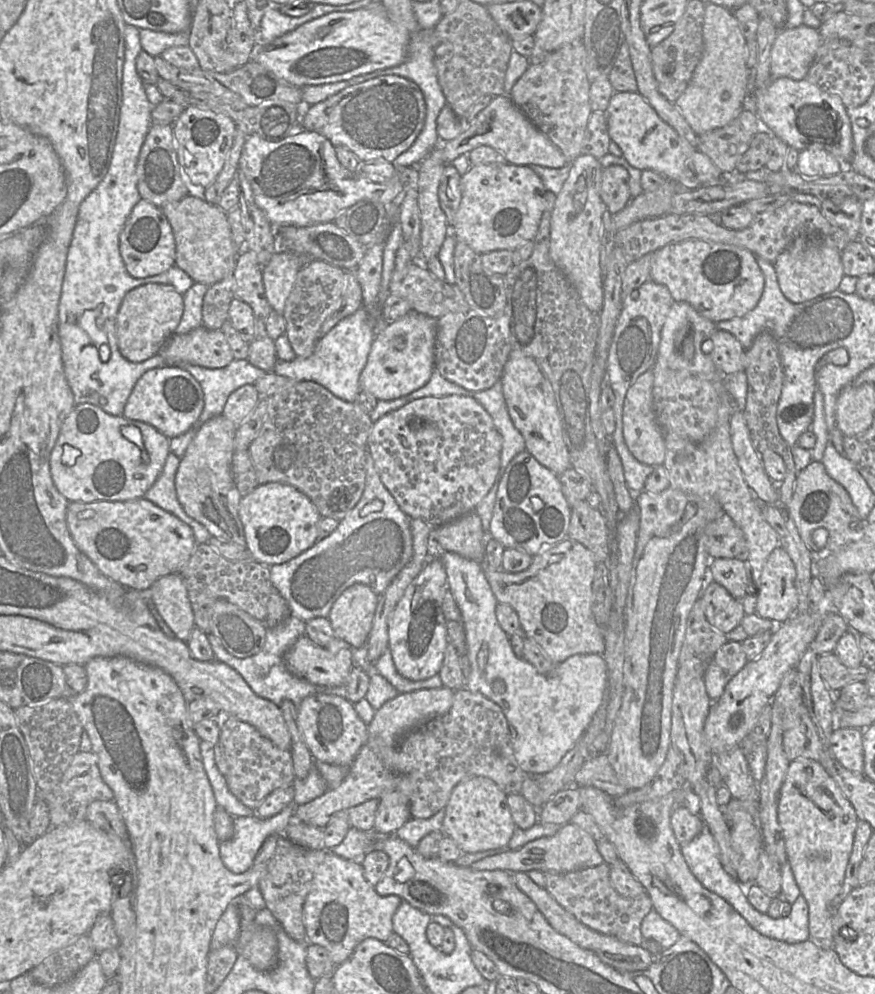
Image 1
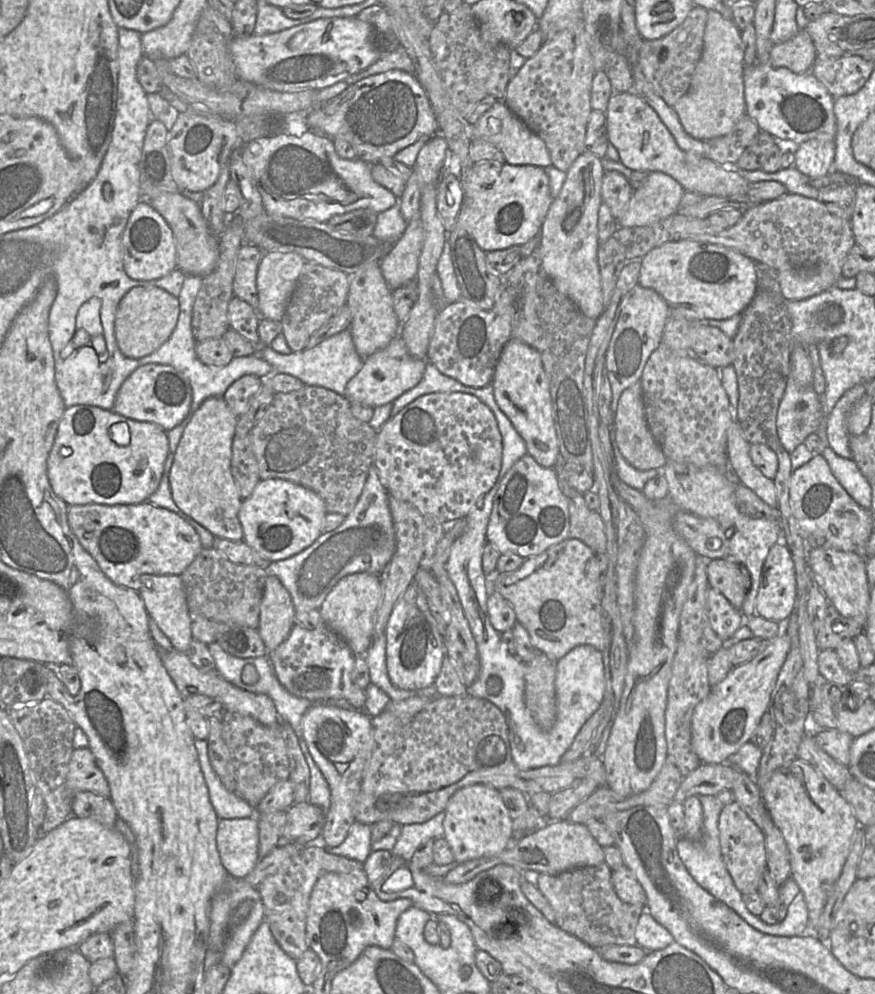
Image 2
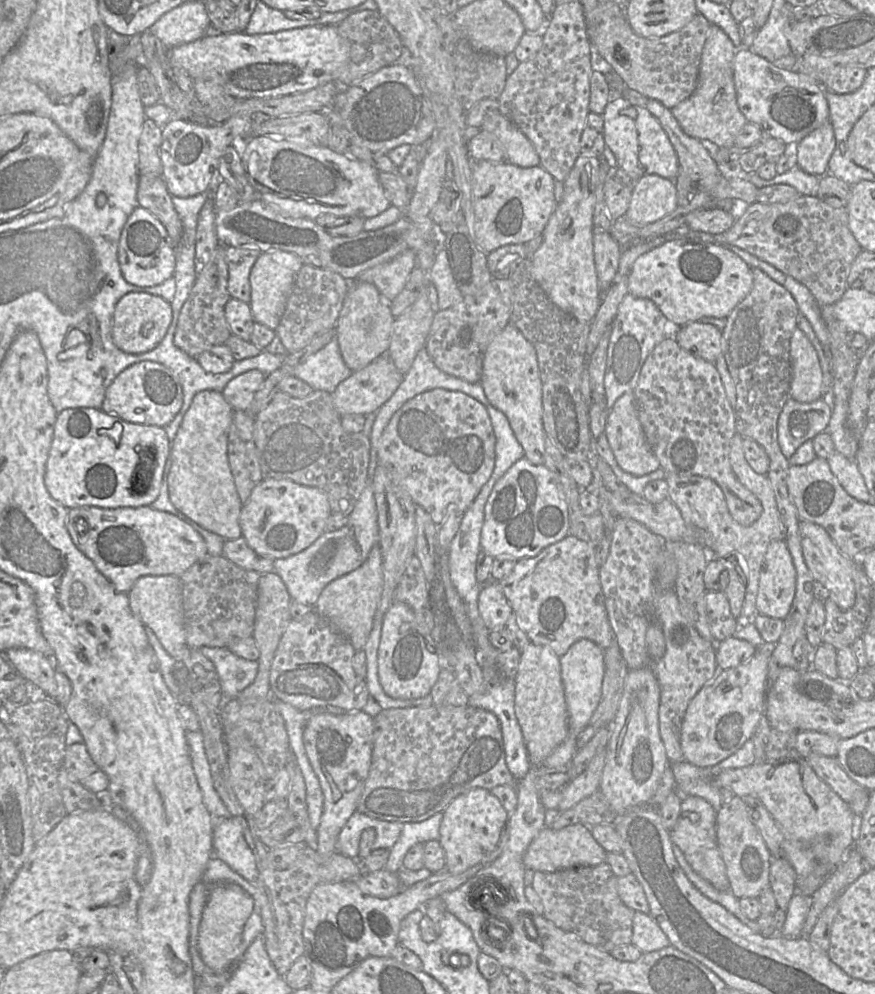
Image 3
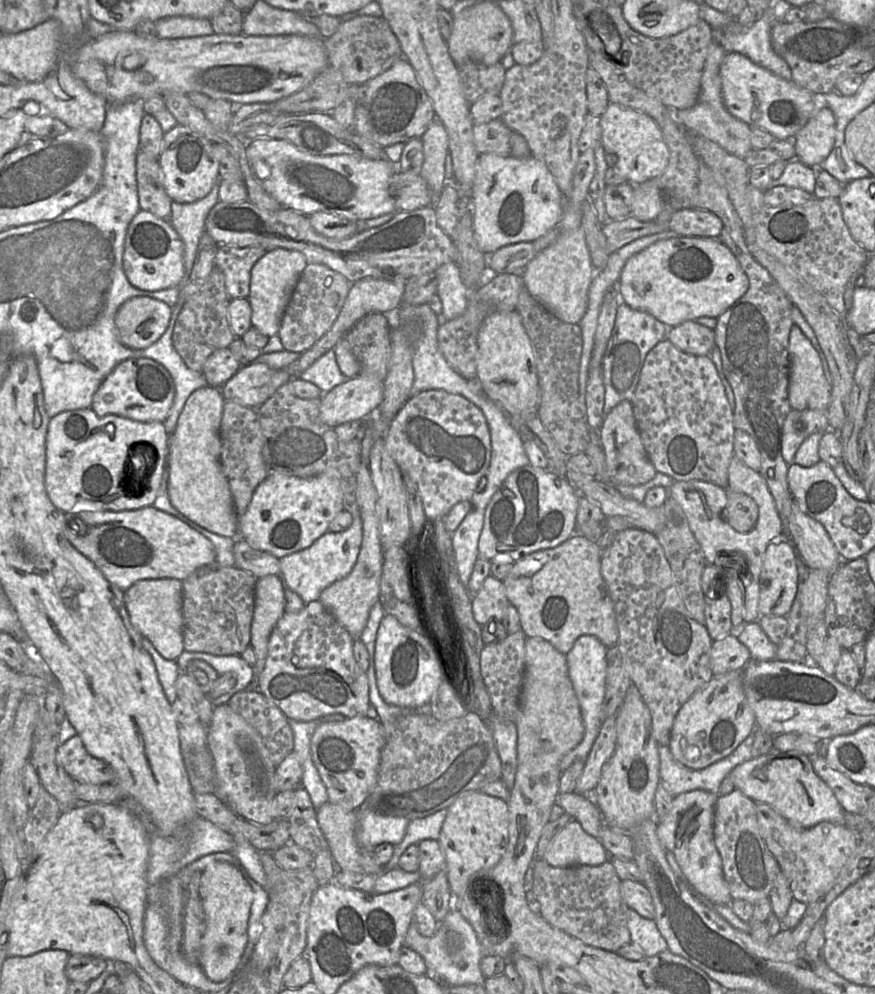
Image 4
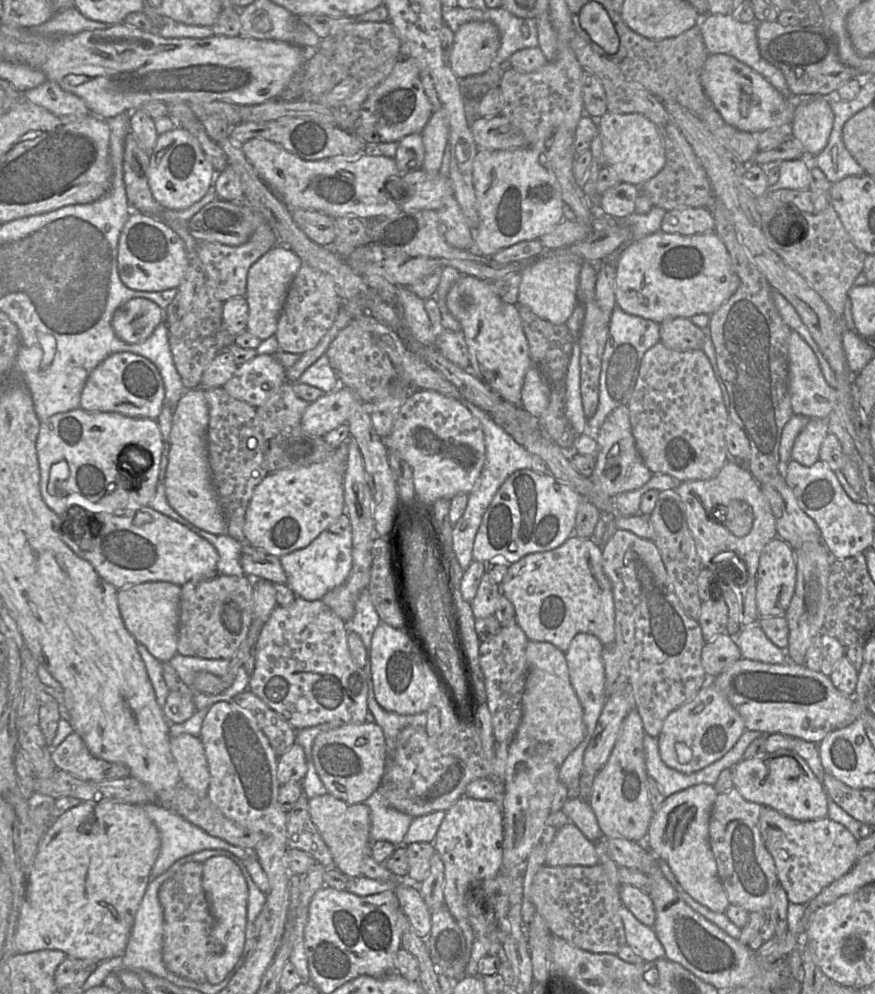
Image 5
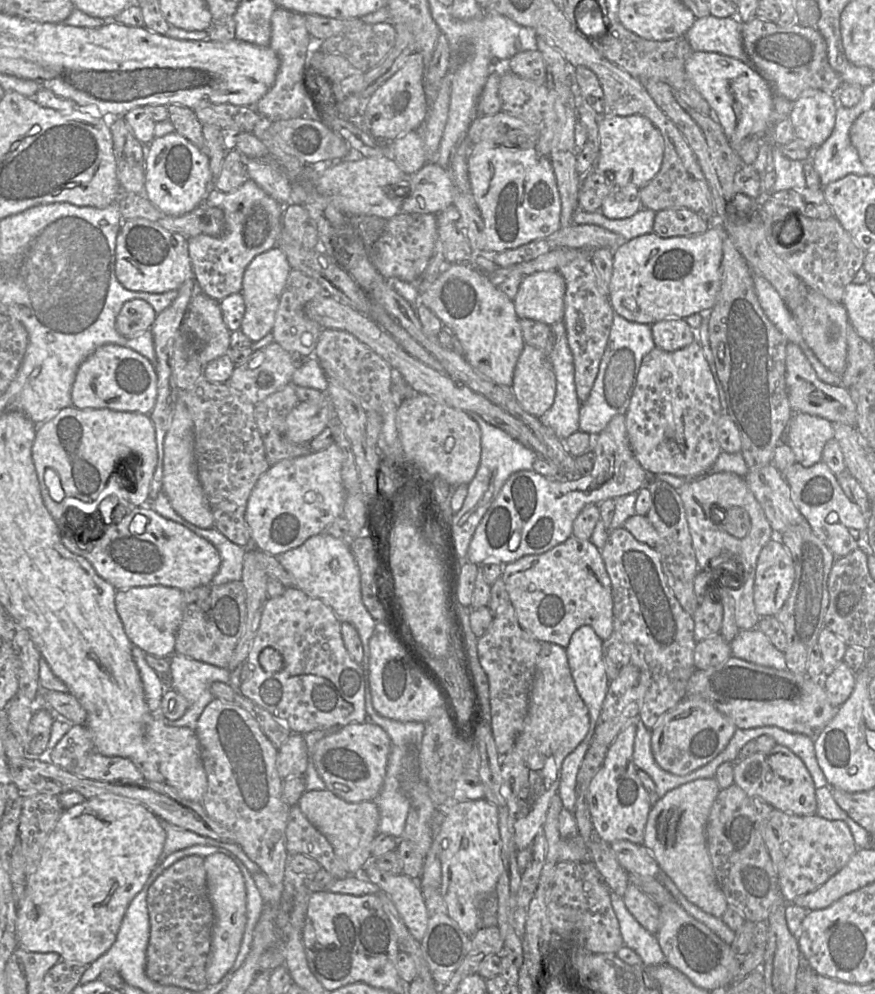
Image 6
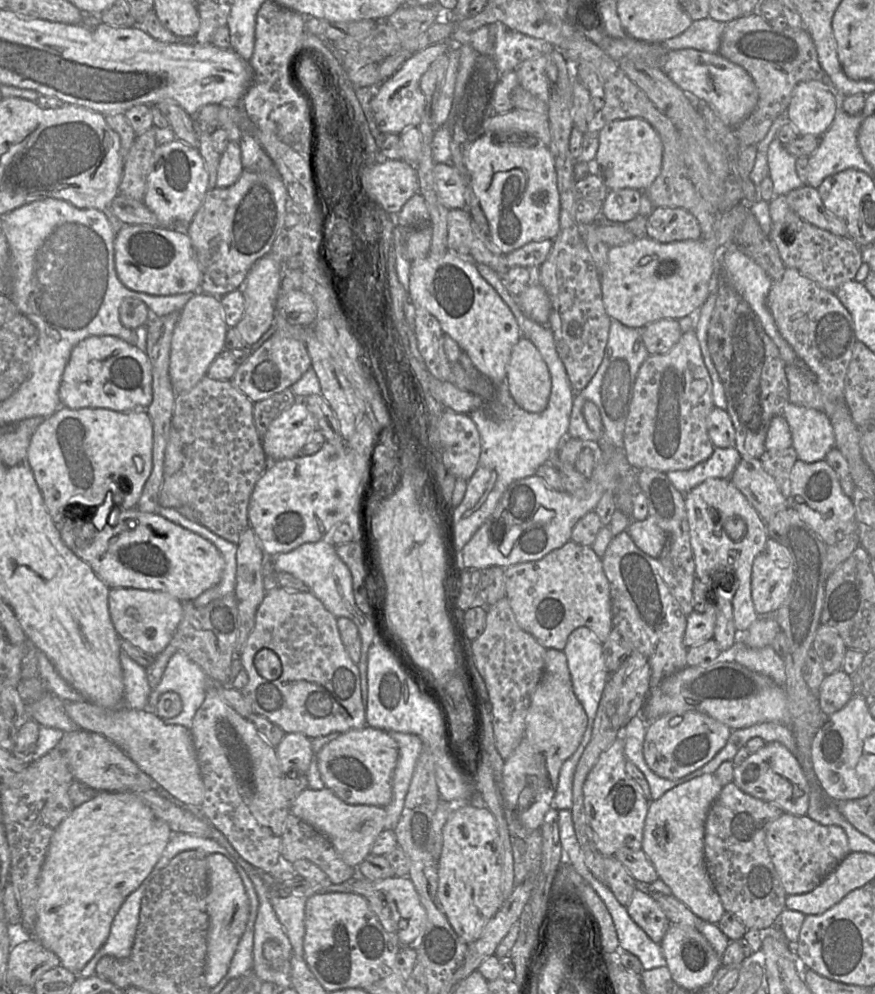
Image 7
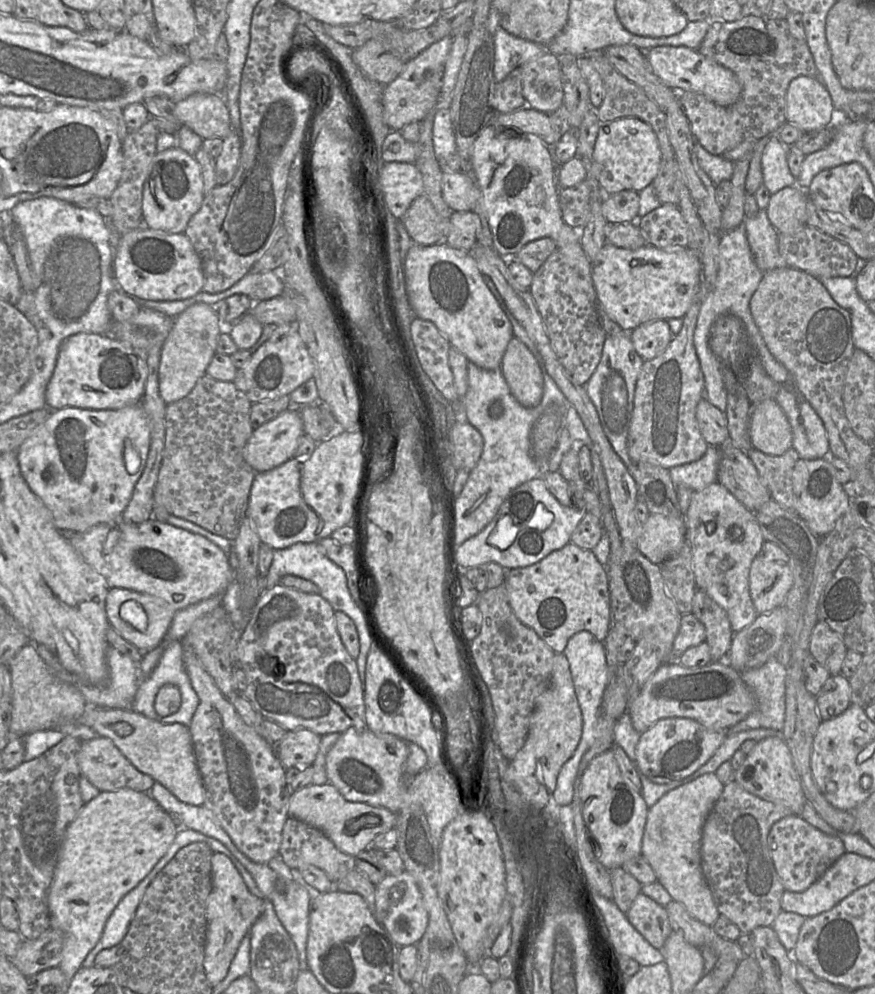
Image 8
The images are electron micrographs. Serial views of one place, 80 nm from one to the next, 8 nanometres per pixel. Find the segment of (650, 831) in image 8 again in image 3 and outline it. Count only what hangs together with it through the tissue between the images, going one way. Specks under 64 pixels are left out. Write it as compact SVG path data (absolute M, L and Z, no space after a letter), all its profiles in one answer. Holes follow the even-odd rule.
M683 796L680 815L670 835L673 845L681 849L686 861L697 874L717 890L730 889L726 866L717 843L716 811L709 802L699 796Z

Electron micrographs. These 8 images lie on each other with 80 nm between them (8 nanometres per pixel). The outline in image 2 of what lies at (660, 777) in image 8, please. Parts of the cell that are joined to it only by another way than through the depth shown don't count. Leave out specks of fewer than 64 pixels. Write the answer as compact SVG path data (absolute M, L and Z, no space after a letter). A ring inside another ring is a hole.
M782 631L769 640L753 659L732 668L695 707L691 719L691 744L701 763L726 763L731 755L750 741L761 717L770 709L771 693L790 647L791 640Z

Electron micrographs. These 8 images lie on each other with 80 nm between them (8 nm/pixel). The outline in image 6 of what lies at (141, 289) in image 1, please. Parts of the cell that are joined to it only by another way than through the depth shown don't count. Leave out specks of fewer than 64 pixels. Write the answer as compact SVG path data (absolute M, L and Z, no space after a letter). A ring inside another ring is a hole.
M133 299L123 304L116 318L116 329L121 335L134 338L150 330L156 317L157 314L149 303Z

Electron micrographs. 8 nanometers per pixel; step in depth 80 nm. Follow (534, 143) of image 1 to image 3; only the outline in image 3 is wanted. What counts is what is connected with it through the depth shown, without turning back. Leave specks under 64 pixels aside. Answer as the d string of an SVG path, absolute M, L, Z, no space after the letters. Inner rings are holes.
M500 112L488 113L480 127L481 130L493 134L503 145L506 160L519 167L540 166L540 158L529 139Z

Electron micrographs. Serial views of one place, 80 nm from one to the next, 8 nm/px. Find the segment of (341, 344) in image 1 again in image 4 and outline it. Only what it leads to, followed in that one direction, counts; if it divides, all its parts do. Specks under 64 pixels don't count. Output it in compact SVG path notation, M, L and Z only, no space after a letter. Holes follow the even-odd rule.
M333 349L319 357L299 377L293 378L300 378L315 384L321 389L322 395L347 379L337 365Z

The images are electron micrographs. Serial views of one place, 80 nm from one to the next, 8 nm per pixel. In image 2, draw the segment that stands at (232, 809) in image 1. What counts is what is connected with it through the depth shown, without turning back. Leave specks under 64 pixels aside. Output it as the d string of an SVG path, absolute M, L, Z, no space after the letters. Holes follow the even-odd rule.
M195 739L200 767L208 788L210 802L219 819L246 818L256 814L256 808L236 792L228 791L213 770L206 739Z

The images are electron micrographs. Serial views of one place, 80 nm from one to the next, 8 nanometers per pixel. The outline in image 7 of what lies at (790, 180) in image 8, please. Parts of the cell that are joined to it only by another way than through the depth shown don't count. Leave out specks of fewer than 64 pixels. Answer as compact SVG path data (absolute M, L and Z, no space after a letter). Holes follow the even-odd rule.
M777 137L769 144L767 164L768 176L773 182L773 195L786 195L788 192L806 185L797 175L796 159L797 157L790 154L786 146Z

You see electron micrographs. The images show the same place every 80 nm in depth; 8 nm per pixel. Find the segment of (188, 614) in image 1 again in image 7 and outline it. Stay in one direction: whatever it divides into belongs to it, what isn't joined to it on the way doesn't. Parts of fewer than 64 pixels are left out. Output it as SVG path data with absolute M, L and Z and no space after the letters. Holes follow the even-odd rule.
M111 588L108 604L111 621L119 637L153 656L169 644L183 616L183 602L161 591Z

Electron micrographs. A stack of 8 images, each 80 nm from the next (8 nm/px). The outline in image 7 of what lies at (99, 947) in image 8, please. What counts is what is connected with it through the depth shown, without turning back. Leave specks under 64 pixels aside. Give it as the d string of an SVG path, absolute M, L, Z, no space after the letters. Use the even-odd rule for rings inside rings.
M161 857L142 884L125 899L113 919L108 939L79 973L80 977L88 978L95 975L97 963L104 956L126 958L131 954L143 895L163 862L164 858Z

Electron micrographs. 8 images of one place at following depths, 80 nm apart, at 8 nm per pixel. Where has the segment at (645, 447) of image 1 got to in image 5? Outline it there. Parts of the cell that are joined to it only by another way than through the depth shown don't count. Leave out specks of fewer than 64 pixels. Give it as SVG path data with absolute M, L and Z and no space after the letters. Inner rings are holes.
M628 405L615 408L605 419L598 431L594 433L597 442L595 468L590 478L594 484L610 497L641 488L652 476L644 464L632 434Z

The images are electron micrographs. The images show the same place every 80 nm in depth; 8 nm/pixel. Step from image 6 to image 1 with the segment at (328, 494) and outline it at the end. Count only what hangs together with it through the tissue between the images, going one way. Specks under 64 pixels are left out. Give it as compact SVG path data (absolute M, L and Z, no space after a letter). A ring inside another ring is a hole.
M280 482L258 485L239 503L246 547L253 559L266 566L285 563L312 547L318 541L321 518L316 506L304 493Z

